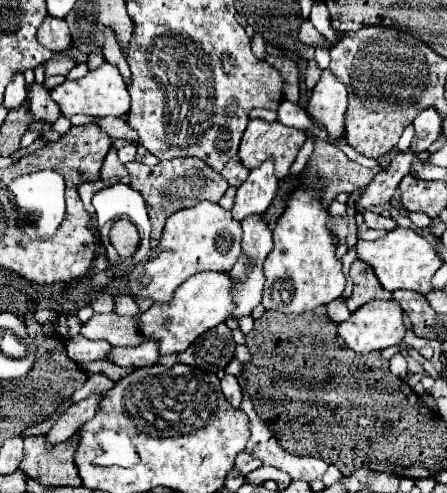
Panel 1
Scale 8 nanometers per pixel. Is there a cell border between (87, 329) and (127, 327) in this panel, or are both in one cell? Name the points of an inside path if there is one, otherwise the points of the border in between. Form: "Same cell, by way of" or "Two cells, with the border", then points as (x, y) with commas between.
Same cell, by way of (107, 330)

